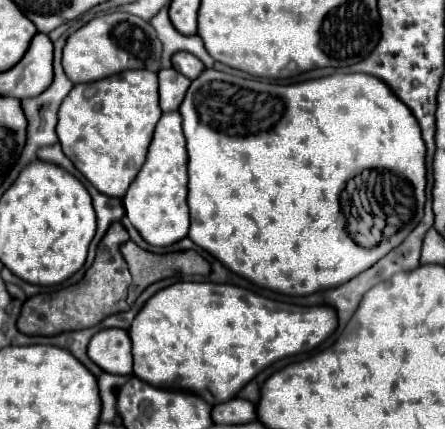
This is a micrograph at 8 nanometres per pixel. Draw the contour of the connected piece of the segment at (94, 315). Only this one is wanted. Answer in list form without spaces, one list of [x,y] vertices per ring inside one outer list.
[[[115,221],[99,243],[99,251],[107,251],[111,257],[111,263],[109,263],[109,259],[105,259],[105,263],[103,263],[101,257],[97,257],[95,265],[87,271],[87,275],[77,285],[57,291],[57,297],[47,297],[47,295],[31,297],[23,305],[23,311],[17,319],[19,331],[25,335],[47,335],[47,337],[51,337],[51,335],[59,335],[65,331],[93,327],[99,321],[103,321],[105,317],[129,309],[125,299],[127,299],[127,289],[131,285],[131,273],[127,269],[125,259],[121,257],[121,251],[119,251],[119,247],[127,241],[129,241],[129,235],[127,235],[125,227],[119,221]]]

